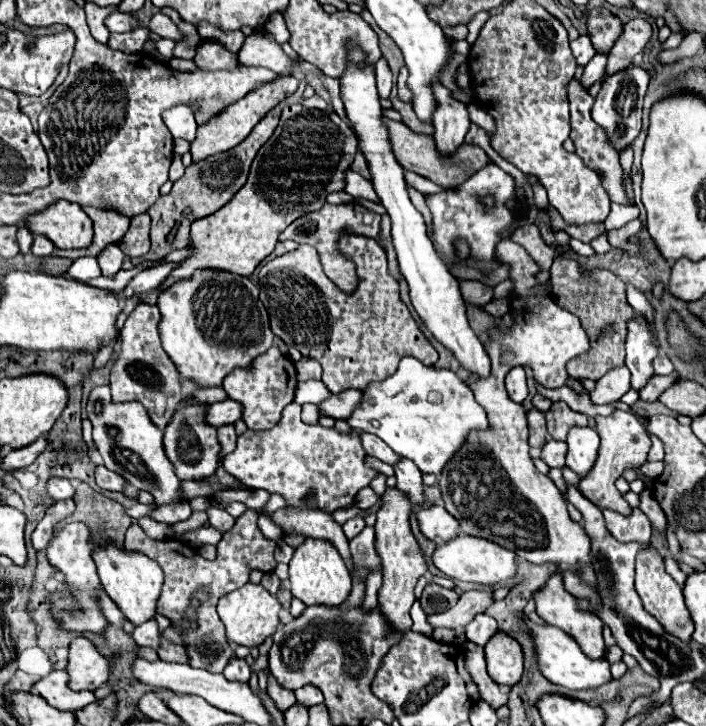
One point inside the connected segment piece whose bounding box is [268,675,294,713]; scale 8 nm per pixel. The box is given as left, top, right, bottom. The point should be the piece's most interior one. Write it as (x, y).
(284, 699)

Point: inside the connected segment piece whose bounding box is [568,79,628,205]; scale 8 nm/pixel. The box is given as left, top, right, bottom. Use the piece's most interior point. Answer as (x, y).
(590, 140)

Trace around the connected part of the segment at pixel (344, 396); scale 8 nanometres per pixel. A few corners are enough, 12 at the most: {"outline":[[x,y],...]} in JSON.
{"outline":[[348,389],[330,395],[318,405],[320,415],[350,417],[360,391]]}

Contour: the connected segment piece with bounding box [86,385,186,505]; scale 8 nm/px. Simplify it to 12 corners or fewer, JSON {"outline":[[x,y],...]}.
{"outline":[[110,387],[86,403],[104,465],[158,505],[186,501],[160,431]]}

